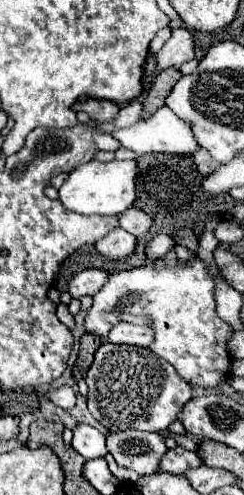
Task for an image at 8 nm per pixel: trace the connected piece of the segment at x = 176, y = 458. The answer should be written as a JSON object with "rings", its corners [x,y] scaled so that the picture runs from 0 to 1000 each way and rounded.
{"rings":[[[725,901],[709,909],[693,909],[668,929],[660,929],[660,941],[652,949],[660,954],[701,954],[701,958],[750,958],[766,954],[775,945],[799,945],[832,937],[824,921],[807,913],[783,913],[783,909],[758,909],[750,901]]]}

